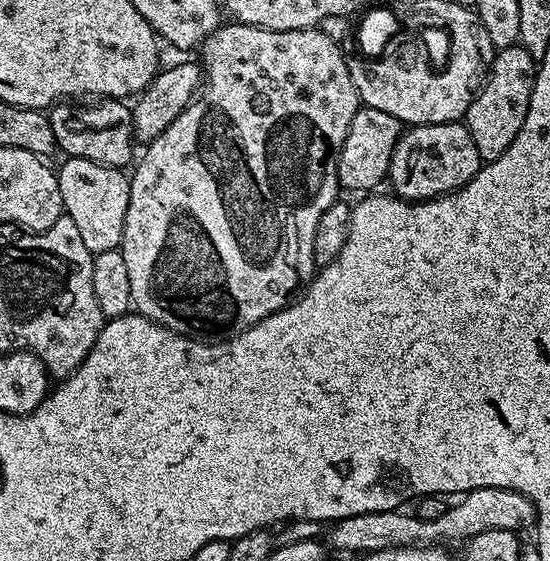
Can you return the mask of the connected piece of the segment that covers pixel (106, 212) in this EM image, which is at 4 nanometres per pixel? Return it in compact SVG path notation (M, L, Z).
M69 157L66 163L58 168L58 191L62 191L62 203L65 214L74 219L78 226L82 243L86 243L86 251L93 255L102 251L120 248L122 231L126 227L126 207L130 207L130 187L132 186L129 174L123 168L106 166L102 163L91 162L90 159L78 159Z

